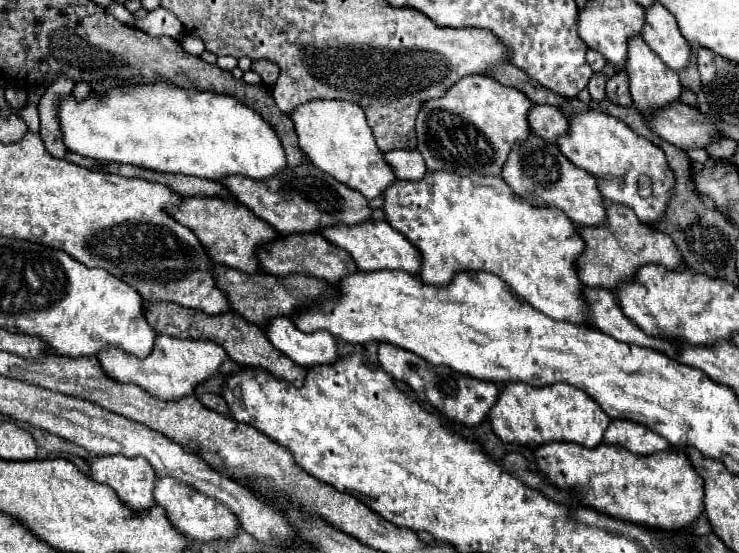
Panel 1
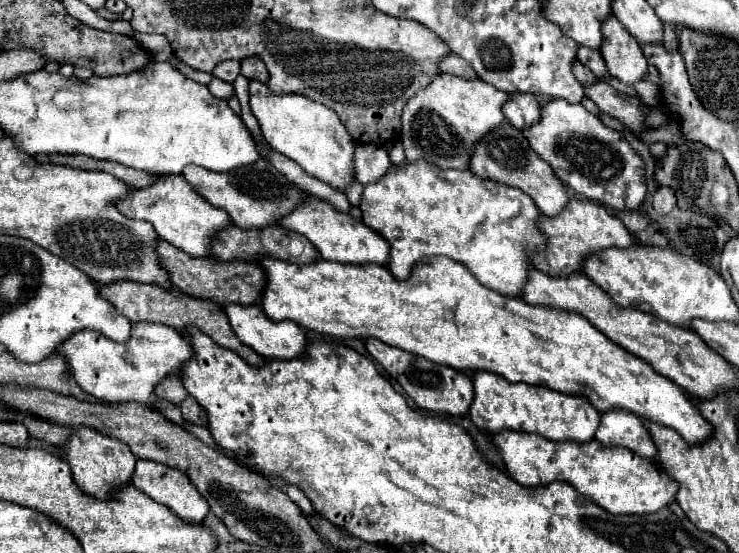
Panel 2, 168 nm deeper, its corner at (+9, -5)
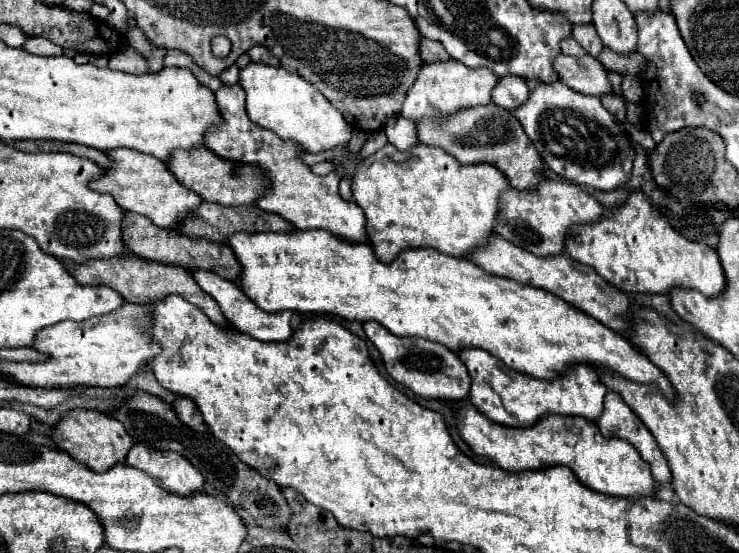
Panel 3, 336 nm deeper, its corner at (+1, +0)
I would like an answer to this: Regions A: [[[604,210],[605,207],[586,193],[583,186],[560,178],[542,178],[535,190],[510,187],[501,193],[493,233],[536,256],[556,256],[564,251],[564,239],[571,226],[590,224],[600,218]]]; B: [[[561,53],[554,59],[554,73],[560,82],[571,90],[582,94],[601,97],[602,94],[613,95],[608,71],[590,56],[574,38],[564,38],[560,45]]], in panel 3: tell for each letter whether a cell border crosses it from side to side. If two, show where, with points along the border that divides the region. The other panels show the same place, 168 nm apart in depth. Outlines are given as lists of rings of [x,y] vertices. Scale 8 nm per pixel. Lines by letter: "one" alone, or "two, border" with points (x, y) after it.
A: one
B: two, border (560, 53), (573, 57), (580, 57), (586, 54)

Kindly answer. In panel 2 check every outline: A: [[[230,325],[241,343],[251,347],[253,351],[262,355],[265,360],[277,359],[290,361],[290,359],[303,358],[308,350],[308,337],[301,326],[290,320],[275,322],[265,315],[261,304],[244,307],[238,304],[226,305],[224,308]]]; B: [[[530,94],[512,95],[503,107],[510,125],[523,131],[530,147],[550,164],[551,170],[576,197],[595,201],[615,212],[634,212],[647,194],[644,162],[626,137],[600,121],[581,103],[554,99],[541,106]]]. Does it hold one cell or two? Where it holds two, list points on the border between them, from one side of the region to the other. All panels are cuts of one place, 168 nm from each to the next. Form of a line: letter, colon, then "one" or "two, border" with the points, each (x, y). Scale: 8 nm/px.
A: one
B: two, border (541, 106), (540, 118), (522, 130)

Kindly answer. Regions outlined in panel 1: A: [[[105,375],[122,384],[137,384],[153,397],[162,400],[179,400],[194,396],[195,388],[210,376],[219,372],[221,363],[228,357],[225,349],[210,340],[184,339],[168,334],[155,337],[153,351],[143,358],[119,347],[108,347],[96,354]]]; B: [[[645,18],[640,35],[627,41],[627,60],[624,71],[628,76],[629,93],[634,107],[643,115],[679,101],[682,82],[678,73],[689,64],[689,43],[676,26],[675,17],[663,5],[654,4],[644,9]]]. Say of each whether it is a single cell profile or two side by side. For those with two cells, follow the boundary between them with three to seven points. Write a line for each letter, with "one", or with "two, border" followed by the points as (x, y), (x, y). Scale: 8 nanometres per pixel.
A: one
B: two, border (640, 34), (640, 37), (650, 49), (678, 72)

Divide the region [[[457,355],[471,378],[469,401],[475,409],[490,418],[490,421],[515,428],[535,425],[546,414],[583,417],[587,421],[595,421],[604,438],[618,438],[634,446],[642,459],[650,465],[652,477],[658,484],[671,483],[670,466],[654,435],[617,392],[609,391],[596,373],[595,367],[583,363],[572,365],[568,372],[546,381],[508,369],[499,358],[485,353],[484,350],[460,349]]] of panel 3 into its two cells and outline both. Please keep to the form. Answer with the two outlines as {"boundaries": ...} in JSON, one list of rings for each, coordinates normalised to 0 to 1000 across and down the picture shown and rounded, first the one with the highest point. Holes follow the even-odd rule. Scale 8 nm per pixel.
{"boundaries":[[[[622,631],[618,642],[637,684],[633,712],[637,732],[674,769],[714,774],[739,749],[808,761],[816,747],[817,720],[824,702],[813,689],[802,662],[789,656],[774,660],[769,673],[739,689],[687,667],[675,647],[655,633]]],[[[823,707],[820,711],[816,729],[816,747],[813,754],[808,756],[805,767],[812,776],[812,783],[817,792],[836,792],[858,807],[869,830],[880,841],[882,863],[885,863],[885,868],[888,868],[890,875],[901,877],[908,873],[909,855],[907,852],[907,843],[890,799],[885,794],[885,787],[882,787],[882,781],[874,774],[871,763],[863,756],[862,749],[855,743],[853,734],[842,723],[835,709]]]]}

